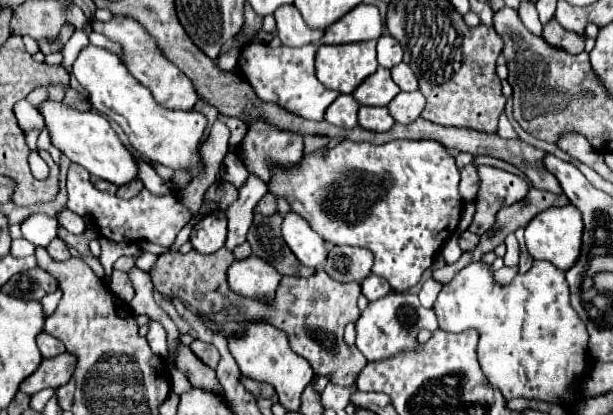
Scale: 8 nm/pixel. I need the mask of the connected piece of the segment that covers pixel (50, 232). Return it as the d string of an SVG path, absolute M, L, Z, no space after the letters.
M32 213L22 221L24 237L36 247L48 247L48 243L58 237L58 221L44 213Z

